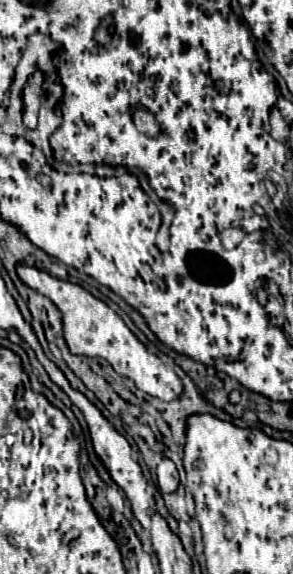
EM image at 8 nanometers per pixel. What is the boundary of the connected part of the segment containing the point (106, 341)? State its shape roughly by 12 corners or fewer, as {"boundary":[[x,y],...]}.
{"boundary":[[37,266],[25,286],[61,310],[71,354],[105,358],[169,402],[183,386],[105,302]]}

